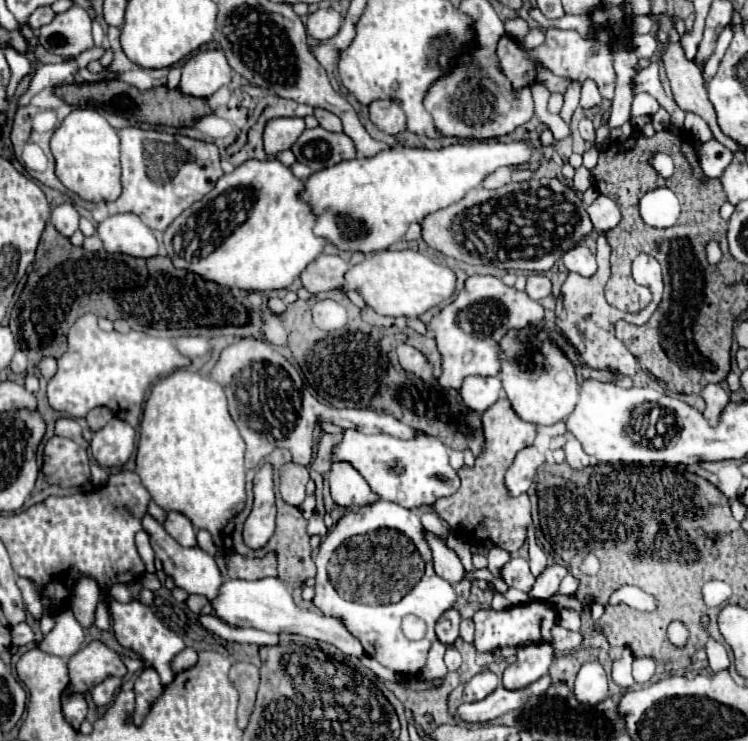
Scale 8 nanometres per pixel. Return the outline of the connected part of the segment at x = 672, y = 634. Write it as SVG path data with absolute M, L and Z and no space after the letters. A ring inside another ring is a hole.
M678 621L676 623L670 623L670 627L668 627L668 639L674 645L682 647L686 643L686 639L688 639L688 629L682 623L678 623Z

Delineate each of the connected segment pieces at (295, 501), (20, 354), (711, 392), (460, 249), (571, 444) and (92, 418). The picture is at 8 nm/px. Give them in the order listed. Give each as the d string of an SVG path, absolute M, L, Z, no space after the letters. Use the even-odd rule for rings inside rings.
M286 463L280 467L280 495L290 505L300 505L304 501L304 491L308 483L308 469L298 463Z
M22 349L16 351L16 355L14 355L12 363L10 363L10 369L14 373L26 373L26 369L28 369L28 355Z
M706 385L702 391L702 397L706 401L706 409L704 409L704 417L714 425L720 415L720 411L726 407L726 403L730 401L728 391L722 385Z
M558 179L508 183L496 191L472 189L462 201L422 221L422 239L436 251L470 265L496 265L508 271L548 271L570 247L582 241L592 223L582 197Z
M568 437L564 451L566 451L566 461L570 463L572 469L584 469L590 465L590 457L584 453L580 441L576 441L574 437Z
M96 407L96 409L92 409L92 411L86 415L86 421L88 421L88 425L90 425L92 431L98 431L98 429L102 429L112 417L114 417L114 413L112 413L108 407Z

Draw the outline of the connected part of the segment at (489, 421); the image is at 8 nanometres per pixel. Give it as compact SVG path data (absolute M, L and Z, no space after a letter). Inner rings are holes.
M506 397L498 399L490 409L482 413L482 425L486 441L480 459L476 459L476 465L472 469L462 467L458 471L458 477L462 481L458 493L446 499L438 499L432 509L442 519L446 519L450 527L458 531L468 543L480 543L482 539L492 539L498 547L516 553L526 539L526 527L532 525L530 499L528 495L510 497L504 489L502 479L506 469L512 465L516 453L534 443L536 425L516 417L516 411L512 409Z

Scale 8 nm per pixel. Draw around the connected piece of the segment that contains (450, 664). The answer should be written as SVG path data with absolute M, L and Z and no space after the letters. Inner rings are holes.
M448 647L446 655L444 655L444 661L446 661L448 671L456 671L460 667L460 663L462 663L462 657L460 657L460 653L454 647Z

